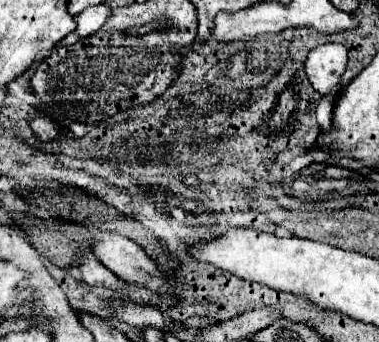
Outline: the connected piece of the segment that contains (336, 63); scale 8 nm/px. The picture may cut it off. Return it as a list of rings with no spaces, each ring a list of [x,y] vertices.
[[[342,44],[316,46],[308,54],[304,70],[308,74],[308,82],[318,94],[330,94],[332,88],[340,84],[346,70],[346,48]]]

